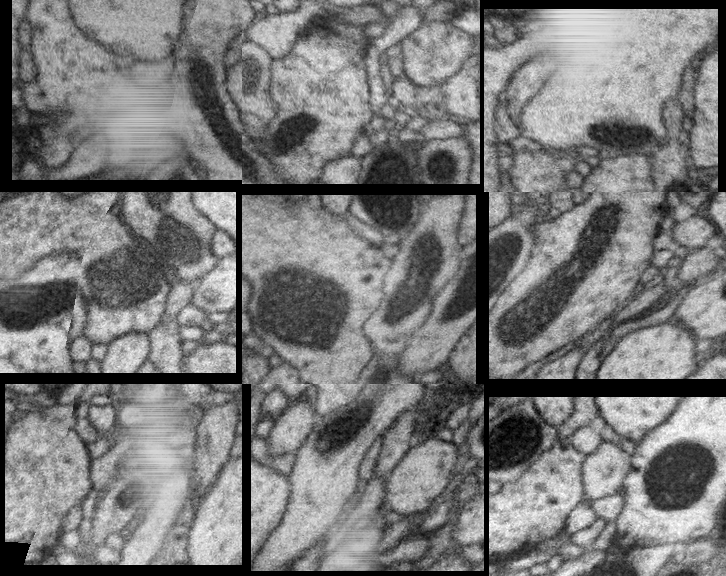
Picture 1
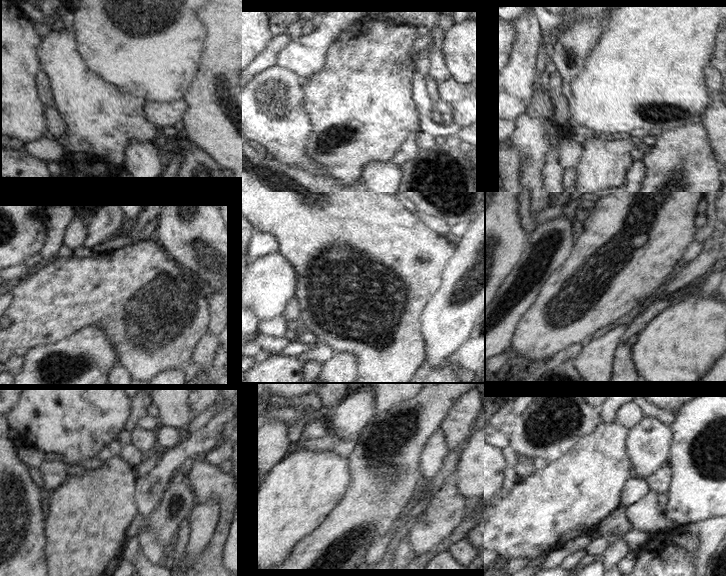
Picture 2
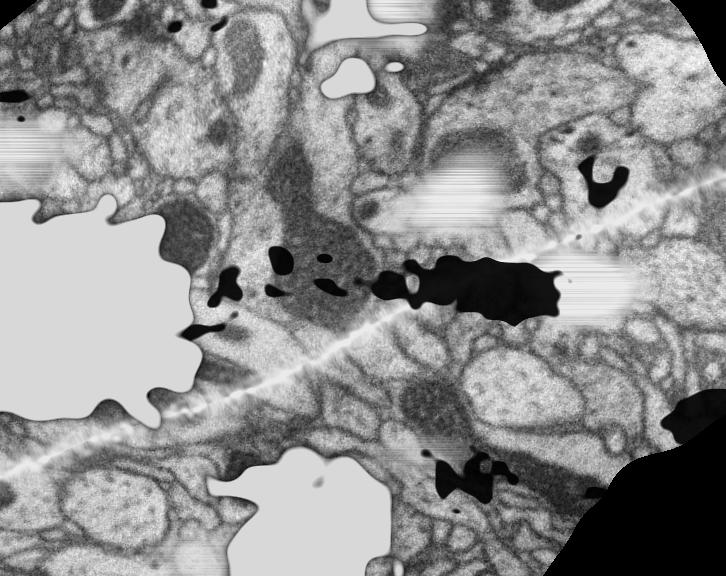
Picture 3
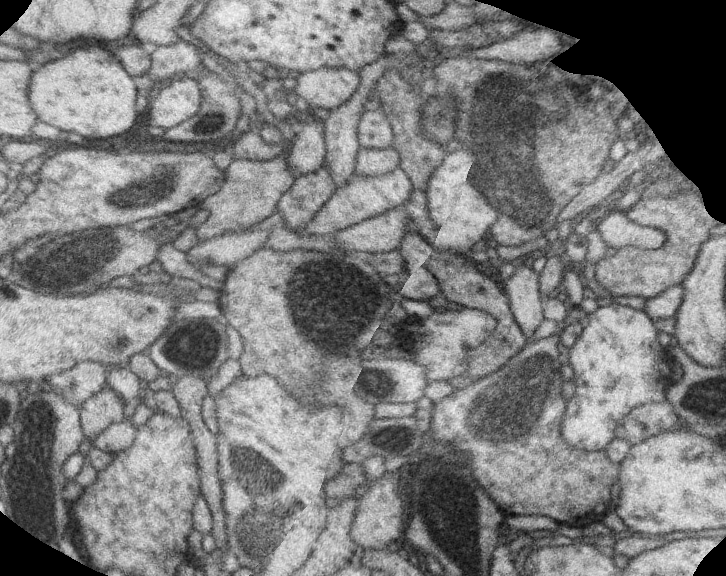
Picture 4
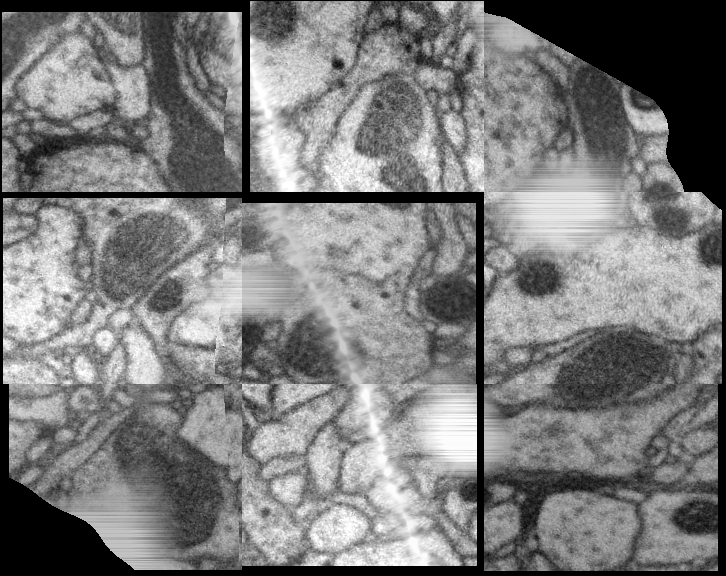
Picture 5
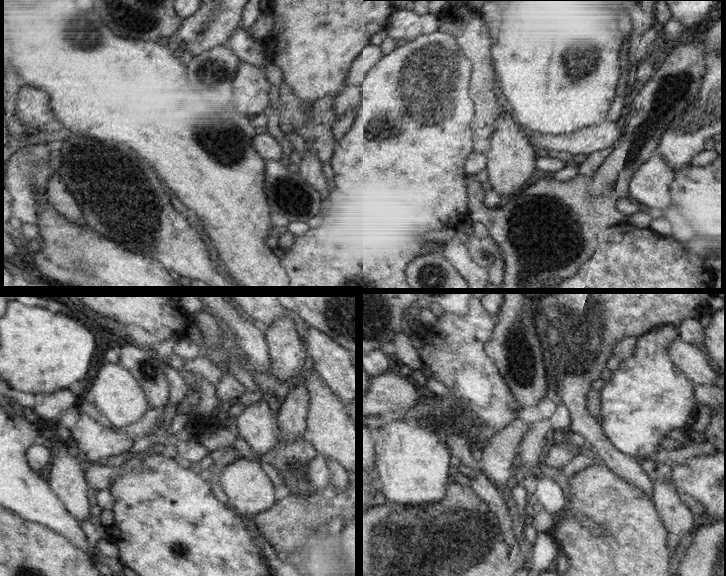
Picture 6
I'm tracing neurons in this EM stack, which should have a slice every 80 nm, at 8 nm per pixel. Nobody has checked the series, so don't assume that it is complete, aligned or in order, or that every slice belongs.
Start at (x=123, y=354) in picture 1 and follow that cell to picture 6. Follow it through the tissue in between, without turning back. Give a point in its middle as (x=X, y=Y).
(x=498, y=456)

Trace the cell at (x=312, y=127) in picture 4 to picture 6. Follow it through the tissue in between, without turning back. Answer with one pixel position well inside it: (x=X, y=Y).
(x=257, y=425)

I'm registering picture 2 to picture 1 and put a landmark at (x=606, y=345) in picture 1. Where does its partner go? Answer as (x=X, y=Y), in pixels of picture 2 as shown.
(x=646, y=324)

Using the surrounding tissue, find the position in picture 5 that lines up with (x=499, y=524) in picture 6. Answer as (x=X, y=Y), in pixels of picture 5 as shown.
(x=119, y=427)

